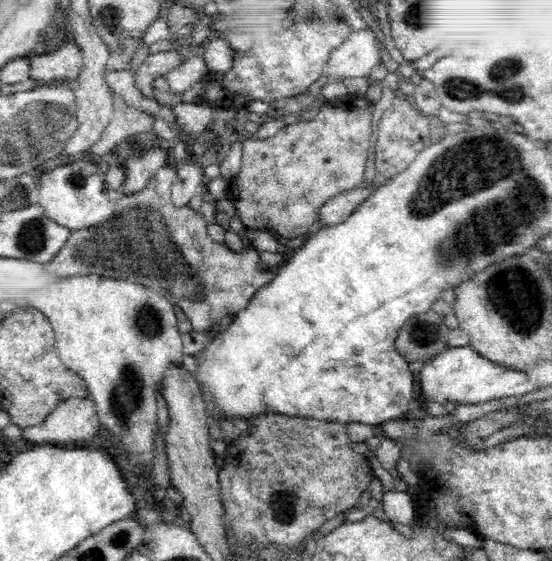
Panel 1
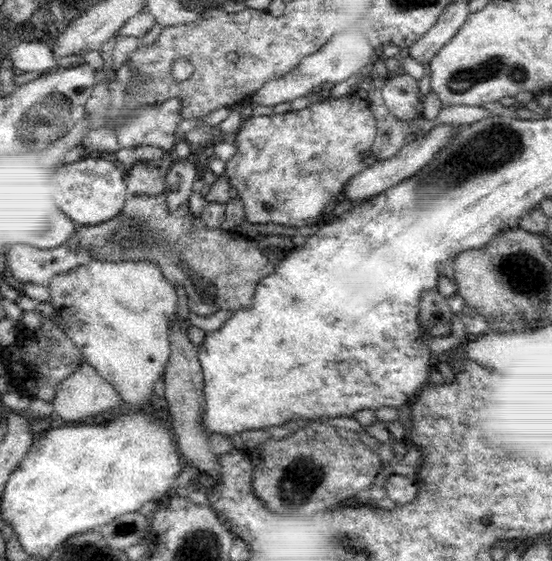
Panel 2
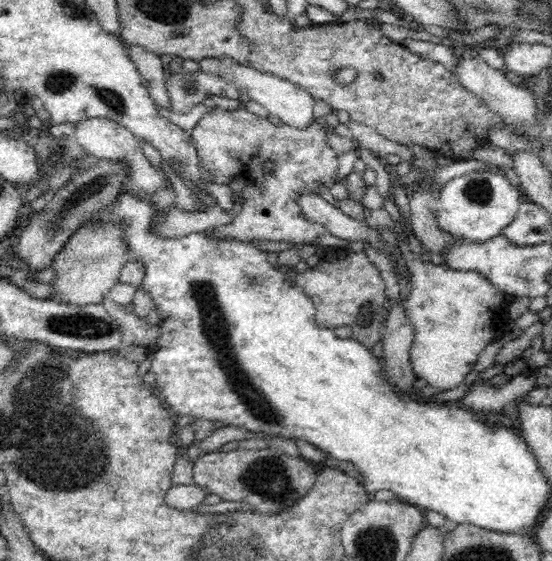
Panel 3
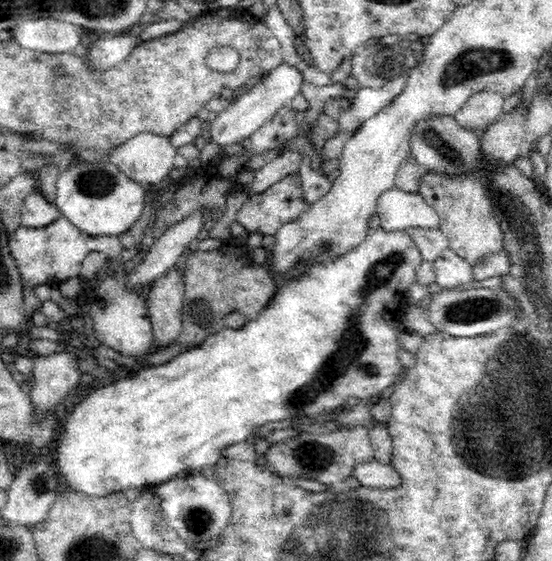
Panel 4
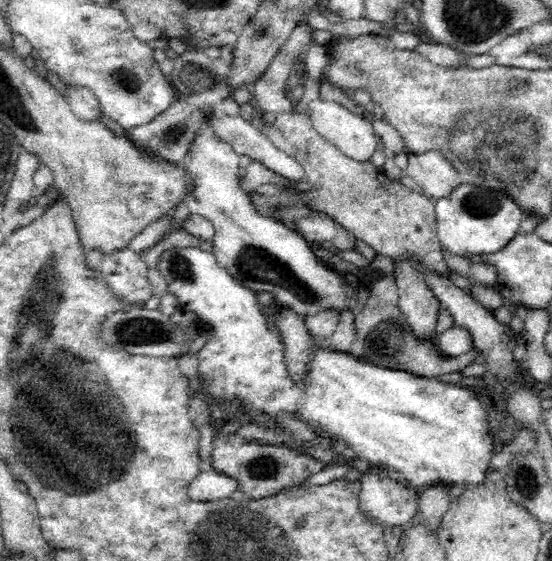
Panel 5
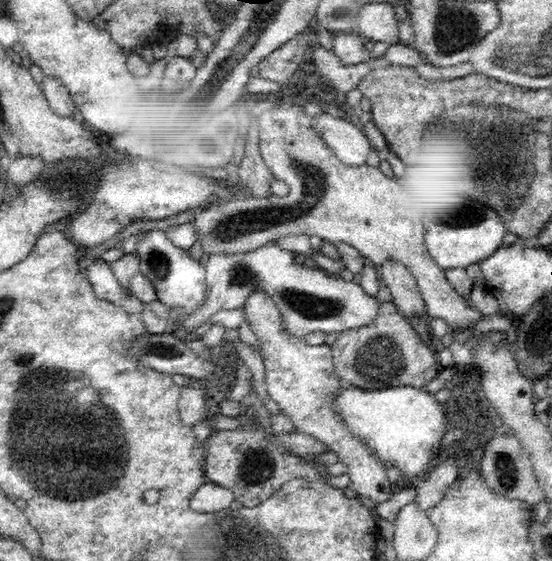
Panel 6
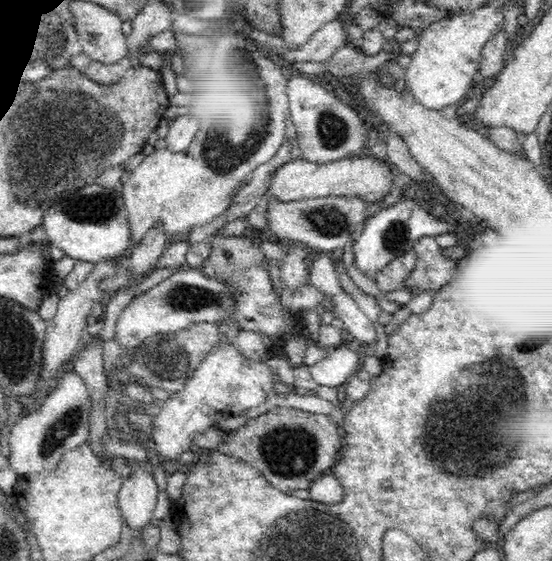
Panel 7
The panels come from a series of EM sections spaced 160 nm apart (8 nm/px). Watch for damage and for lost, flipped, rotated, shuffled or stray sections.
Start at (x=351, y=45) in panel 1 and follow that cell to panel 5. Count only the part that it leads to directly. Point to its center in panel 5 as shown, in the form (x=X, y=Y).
(x=353, y=136)

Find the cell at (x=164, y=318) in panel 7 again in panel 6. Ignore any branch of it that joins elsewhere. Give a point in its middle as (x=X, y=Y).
(x=309, y=301)

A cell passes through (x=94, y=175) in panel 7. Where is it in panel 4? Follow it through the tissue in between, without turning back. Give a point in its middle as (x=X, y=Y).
(x=165, y=82)

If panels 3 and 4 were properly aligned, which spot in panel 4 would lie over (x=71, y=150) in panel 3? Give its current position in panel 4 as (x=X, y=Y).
(x=504, y=134)

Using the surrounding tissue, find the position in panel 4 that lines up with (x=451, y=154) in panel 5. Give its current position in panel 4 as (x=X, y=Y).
(x=124, y=139)

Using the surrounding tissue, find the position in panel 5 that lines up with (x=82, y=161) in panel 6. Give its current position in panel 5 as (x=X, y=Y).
(x=101, y=147)

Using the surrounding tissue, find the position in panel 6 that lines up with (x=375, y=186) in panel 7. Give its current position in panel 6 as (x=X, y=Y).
(x=174, y=197)

